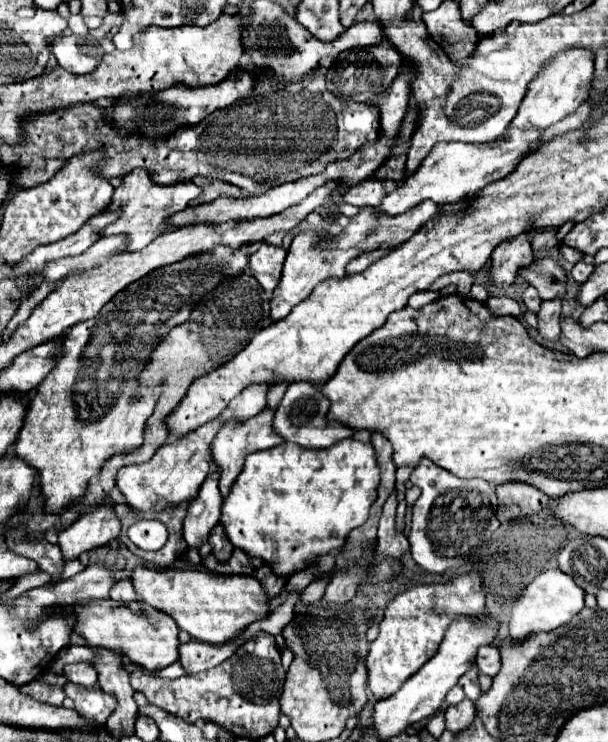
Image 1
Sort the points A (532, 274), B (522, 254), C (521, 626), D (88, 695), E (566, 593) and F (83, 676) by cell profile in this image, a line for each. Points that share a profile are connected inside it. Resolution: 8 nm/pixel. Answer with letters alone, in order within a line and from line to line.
A
B
C E
D
F

